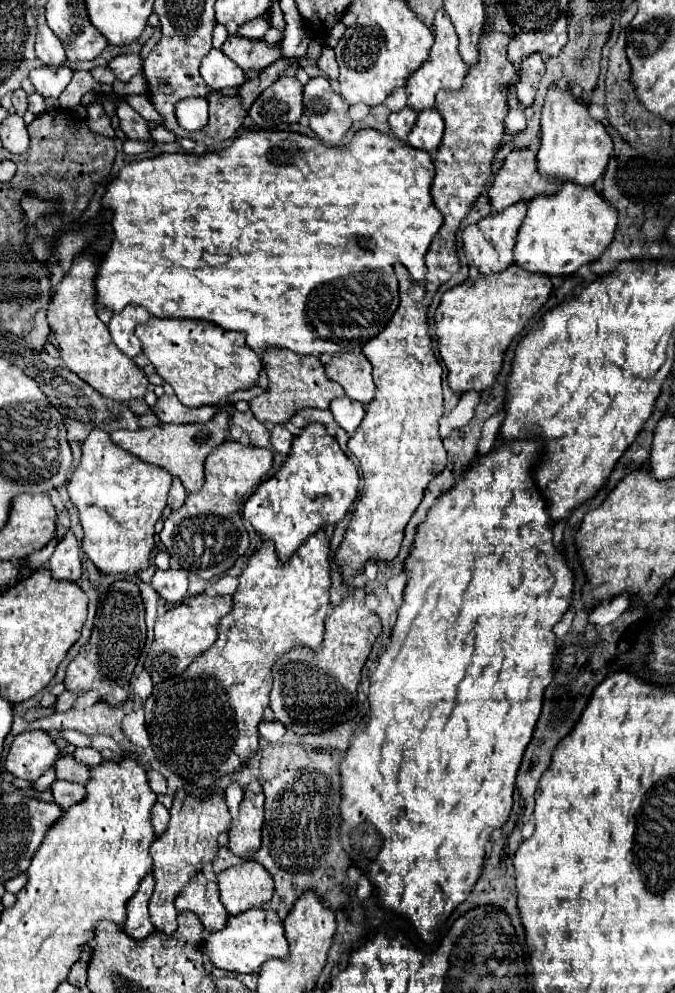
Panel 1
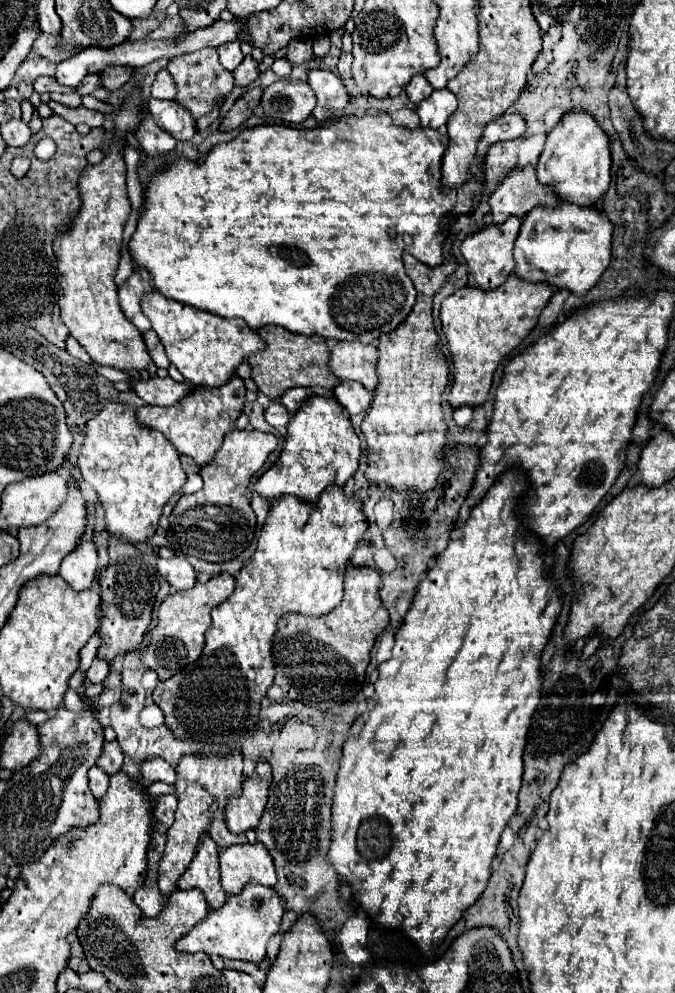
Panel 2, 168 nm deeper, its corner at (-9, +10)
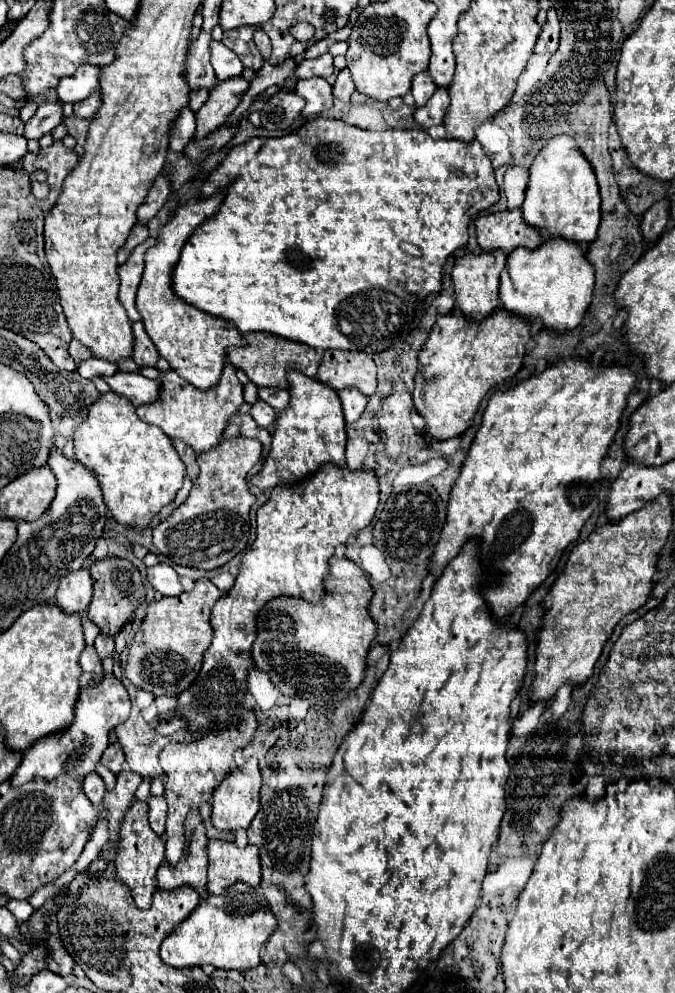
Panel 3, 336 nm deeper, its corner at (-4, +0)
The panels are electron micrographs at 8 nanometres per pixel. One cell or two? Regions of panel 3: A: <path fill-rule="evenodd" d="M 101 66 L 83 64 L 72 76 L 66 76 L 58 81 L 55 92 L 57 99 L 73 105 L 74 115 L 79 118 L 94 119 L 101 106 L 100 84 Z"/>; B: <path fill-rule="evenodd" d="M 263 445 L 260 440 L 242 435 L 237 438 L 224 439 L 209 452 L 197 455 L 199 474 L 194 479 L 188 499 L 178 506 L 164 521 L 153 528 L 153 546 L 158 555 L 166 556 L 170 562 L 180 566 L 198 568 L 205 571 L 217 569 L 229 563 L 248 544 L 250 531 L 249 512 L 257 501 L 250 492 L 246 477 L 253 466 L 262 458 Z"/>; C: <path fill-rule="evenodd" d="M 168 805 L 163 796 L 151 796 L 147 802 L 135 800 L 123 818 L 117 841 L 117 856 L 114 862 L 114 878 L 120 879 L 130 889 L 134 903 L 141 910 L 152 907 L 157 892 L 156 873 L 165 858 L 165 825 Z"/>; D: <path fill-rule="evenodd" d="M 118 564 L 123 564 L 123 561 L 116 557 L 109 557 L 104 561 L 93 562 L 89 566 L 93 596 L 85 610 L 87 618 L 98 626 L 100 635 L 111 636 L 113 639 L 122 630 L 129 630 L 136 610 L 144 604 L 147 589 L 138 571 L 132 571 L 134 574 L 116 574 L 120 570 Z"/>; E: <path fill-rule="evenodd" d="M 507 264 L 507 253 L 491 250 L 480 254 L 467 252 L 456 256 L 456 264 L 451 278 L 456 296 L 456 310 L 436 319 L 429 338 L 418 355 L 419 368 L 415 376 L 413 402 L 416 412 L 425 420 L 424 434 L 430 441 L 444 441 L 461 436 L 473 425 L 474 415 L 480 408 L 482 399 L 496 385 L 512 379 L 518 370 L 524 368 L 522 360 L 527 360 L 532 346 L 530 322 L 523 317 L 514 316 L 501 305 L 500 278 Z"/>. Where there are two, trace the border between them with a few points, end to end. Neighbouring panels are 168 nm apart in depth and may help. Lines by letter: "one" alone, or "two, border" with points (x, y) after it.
A: two, border (97, 91), (92, 91), (85, 98), (72, 104)
B: one
C: two, border (147, 802), (148, 824), (162, 837)
D: one
E: two, border (500, 304), (481, 319), (456, 310)

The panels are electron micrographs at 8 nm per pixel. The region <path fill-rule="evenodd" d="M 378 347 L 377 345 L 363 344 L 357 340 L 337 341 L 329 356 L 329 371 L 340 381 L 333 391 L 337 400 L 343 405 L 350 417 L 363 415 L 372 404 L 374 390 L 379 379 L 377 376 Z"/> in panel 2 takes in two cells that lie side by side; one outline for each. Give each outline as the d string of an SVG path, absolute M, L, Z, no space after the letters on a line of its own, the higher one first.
M357 340L337 341L330 351L328 367L339 381L355 381L374 391L379 383L377 363L377 345Z
M340 381L332 391L350 417L365 414L374 396L374 391L366 390L361 383L355 381Z

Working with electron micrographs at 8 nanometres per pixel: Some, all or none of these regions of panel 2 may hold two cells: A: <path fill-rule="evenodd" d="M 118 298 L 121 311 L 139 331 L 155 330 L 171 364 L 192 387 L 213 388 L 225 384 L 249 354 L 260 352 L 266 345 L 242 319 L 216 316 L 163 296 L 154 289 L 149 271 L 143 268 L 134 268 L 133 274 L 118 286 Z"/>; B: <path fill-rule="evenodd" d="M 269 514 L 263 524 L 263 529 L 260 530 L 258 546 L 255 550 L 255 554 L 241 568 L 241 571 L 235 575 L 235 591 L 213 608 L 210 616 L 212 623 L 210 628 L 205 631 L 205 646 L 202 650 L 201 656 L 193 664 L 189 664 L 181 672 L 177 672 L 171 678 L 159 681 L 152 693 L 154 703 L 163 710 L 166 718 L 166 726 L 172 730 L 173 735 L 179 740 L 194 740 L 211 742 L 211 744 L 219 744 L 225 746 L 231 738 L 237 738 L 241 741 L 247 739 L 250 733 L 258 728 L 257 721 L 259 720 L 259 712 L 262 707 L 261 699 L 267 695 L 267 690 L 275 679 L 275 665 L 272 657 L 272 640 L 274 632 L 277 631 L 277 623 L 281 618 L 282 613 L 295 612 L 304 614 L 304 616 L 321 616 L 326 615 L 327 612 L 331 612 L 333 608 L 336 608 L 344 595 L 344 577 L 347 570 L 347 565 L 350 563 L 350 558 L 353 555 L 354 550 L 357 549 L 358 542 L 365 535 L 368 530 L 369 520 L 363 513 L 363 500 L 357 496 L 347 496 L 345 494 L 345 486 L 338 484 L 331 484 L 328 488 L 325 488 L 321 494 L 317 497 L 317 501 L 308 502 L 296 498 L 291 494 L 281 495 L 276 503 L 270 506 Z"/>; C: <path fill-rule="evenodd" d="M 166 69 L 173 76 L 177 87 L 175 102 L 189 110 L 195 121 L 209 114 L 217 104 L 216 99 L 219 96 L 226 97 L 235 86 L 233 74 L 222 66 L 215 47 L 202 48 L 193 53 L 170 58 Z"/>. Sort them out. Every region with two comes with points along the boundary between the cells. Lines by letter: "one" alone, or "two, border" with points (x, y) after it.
A: two, border (154, 291), (147, 292), (140, 300), (141, 310), (152, 328)
B: one
C: one

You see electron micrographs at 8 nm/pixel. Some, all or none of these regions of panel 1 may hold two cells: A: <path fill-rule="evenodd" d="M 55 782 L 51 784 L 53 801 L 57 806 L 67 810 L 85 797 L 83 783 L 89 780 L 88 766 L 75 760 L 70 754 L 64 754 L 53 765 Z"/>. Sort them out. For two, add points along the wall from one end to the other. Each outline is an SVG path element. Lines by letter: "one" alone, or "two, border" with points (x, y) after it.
A: two, border (55, 780), (64, 779), (82, 784)

